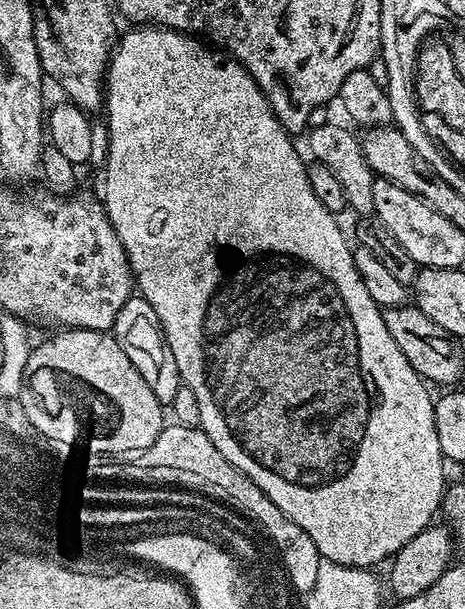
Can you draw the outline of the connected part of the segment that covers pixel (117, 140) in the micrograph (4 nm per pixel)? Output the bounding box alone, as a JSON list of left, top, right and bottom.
[102,25,446,569]

